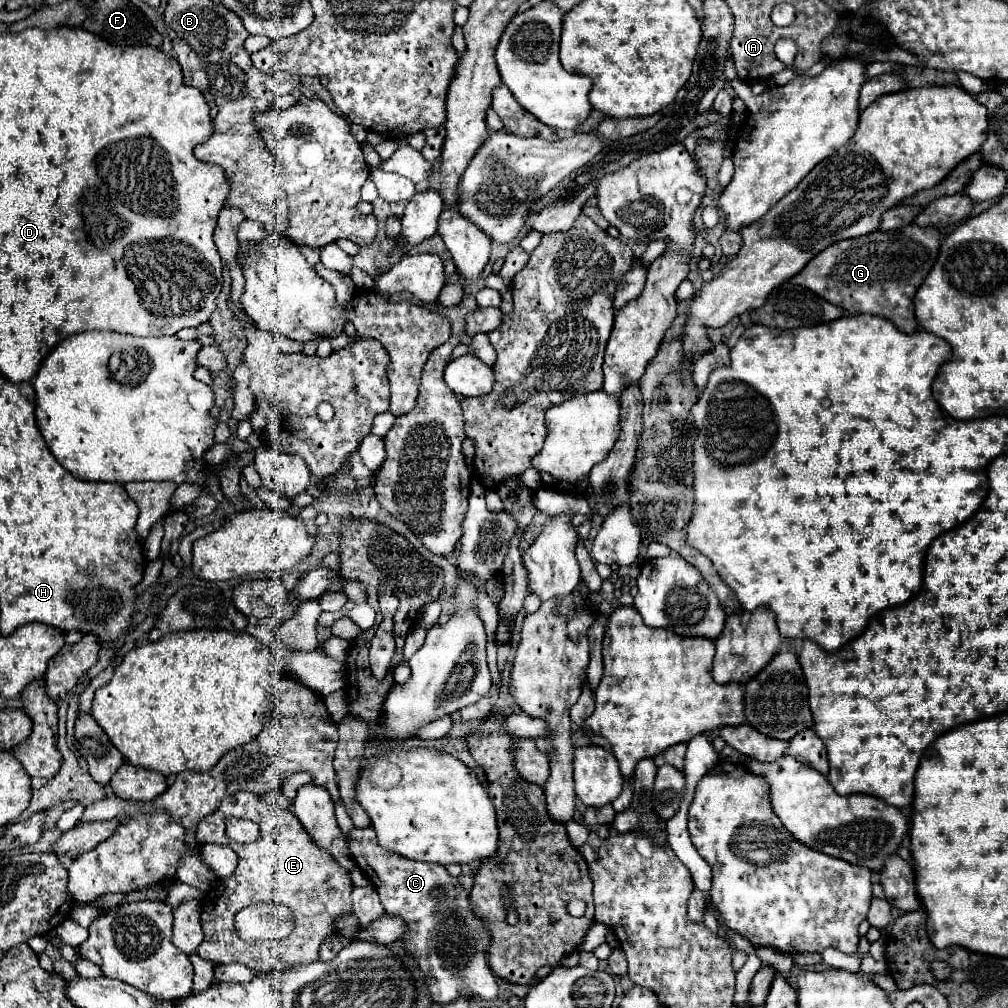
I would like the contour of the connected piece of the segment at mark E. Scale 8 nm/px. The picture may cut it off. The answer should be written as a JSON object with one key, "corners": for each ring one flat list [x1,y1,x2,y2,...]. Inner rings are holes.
{"corners":[[240,791,236,795,226,797,212,815,204,817,196,825,196,841,200,845,204,843,228,845,238,855,236,871,230,877,220,879,204,899,202,909,204,941,196,951,202,959,212,961,214,965,242,963,264,973,296,965,310,965,318,961,320,945,336,933,334,923,352,911,350,903,352,879,350,873,332,859,332,855,322,851,308,837,302,823,288,809,270,805,256,793],[228,817,240,817,258,823,262,837,256,843,248,845,228,841,224,833,224,821],[260,901,286,903,294,911,296,929,284,943,252,945,236,935,234,915,238,913,238,909,244,909,246,905]]}

